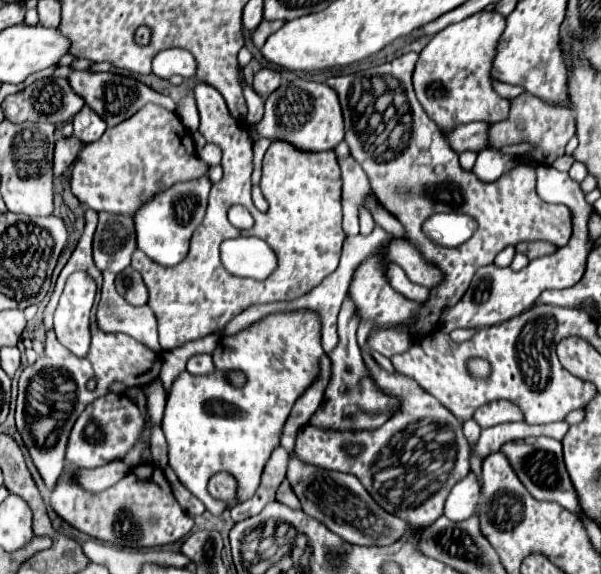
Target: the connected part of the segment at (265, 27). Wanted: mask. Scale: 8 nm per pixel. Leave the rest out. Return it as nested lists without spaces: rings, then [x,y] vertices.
[[[264,20],[264,22],[254,30],[254,34],[252,34],[254,44],[256,44],[258,48],[262,48],[262,46],[264,46],[264,42],[266,42],[266,38],[268,38],[272,32],[274,32],[274,22]]]

